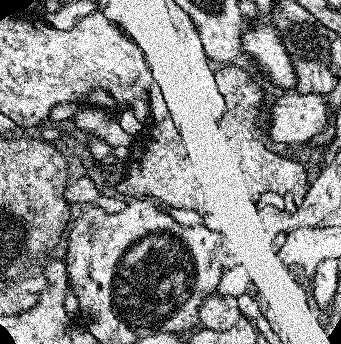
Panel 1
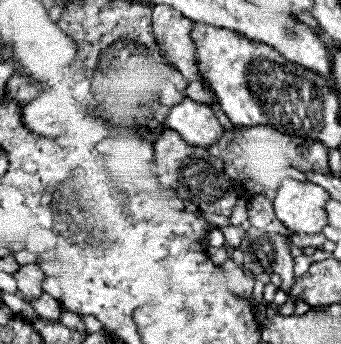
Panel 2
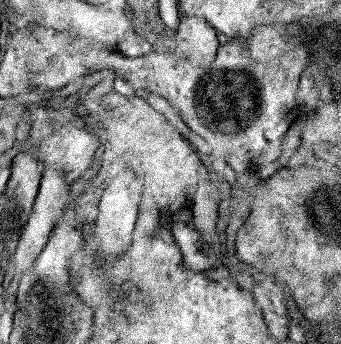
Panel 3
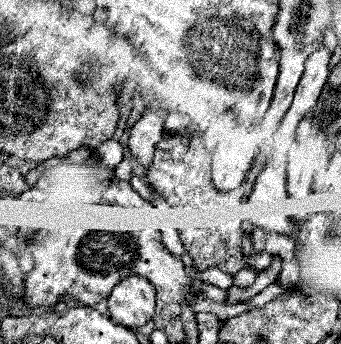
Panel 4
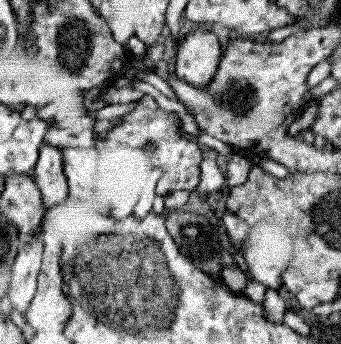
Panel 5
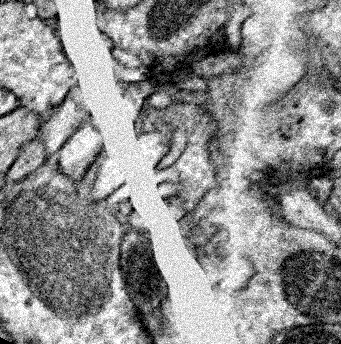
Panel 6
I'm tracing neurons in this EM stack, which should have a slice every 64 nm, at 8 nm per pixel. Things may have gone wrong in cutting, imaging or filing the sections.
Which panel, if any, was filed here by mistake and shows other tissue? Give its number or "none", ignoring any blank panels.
2

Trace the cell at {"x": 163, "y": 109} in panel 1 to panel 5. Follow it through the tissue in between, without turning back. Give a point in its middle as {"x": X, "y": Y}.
{"x": 146, "y": 199}

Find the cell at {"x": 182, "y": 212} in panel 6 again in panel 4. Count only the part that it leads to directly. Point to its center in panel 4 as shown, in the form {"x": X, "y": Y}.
{"x": 175, "y": 121}

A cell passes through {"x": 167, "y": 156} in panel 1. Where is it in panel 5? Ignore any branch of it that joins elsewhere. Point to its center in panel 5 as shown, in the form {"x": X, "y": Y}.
{"x": 149, "y": 124}

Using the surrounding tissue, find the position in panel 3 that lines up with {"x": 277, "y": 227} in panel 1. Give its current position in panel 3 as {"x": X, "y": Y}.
{"x": 132, "y": 64}

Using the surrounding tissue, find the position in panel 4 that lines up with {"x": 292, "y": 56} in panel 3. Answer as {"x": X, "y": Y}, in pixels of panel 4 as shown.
{"x": 40, "y": 285}

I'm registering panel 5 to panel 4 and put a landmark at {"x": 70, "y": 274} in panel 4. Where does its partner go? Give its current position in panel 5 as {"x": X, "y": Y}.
{"x": 269, "y": 69}

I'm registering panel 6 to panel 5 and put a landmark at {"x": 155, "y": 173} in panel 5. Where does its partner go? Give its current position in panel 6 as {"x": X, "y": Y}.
{"x": 163, "y": 174}

